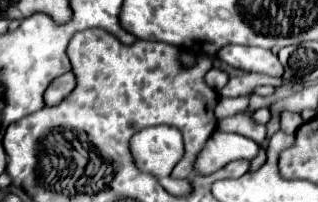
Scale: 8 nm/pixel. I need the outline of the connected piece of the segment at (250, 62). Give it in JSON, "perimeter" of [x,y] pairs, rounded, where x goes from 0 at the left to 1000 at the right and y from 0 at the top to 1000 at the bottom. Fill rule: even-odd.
{"perimeter":[[[708,228],[689,257],[689,297],[764,356],[808,356],[808,366],[840,366],[840,376],[871,376],[871,386],[890,366],[890,327],[871,297],[871,277],[833,238]]]}

